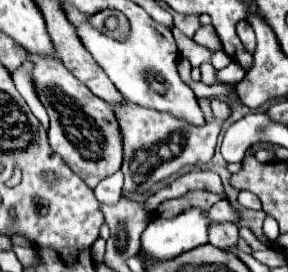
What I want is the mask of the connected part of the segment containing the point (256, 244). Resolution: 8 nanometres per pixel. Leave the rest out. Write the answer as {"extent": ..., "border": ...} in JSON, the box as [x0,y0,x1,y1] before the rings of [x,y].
{"extent":[240,227,266,251],"border":[[[242,227],[242,229],[240,229],[240,237],[242,237],[254,251],[258,251],[258,249],[266,249],[264,243],[262,243],[262,241],[260,241],[248,227]]]}

